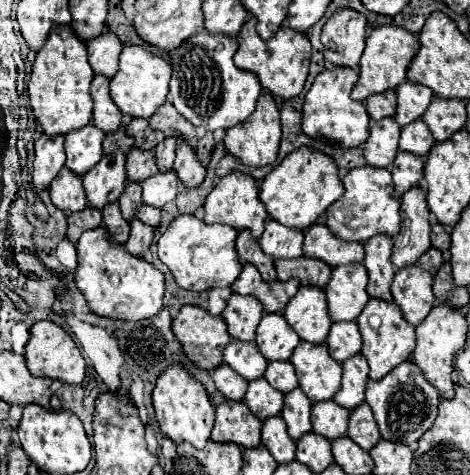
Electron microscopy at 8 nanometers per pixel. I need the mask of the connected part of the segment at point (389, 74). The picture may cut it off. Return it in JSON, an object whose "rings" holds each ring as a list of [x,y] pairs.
{"rings":[[[394,25],[376,27],[370,33],[370,37],[366,39],[366,49],[360,59],[360,77],[352,89],[352,99],[366,103],[366,99],[370,95],[378,95],[388,89],[396,89],[400,83],[406,81],[406,69],[416,53],[418,53],[418,39],[412,33],[408,33],[406,29],[394,27]]]}

